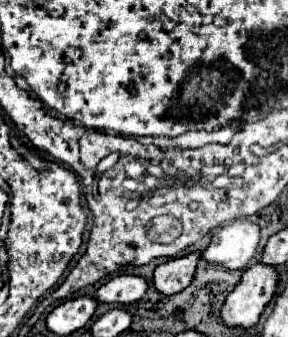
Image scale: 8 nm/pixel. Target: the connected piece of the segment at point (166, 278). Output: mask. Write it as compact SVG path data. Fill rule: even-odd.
M189 253L185 257L177 257L159 265L153 273L153 287L163 295L175 295L183 291L193 279L199 257L199 253Z

